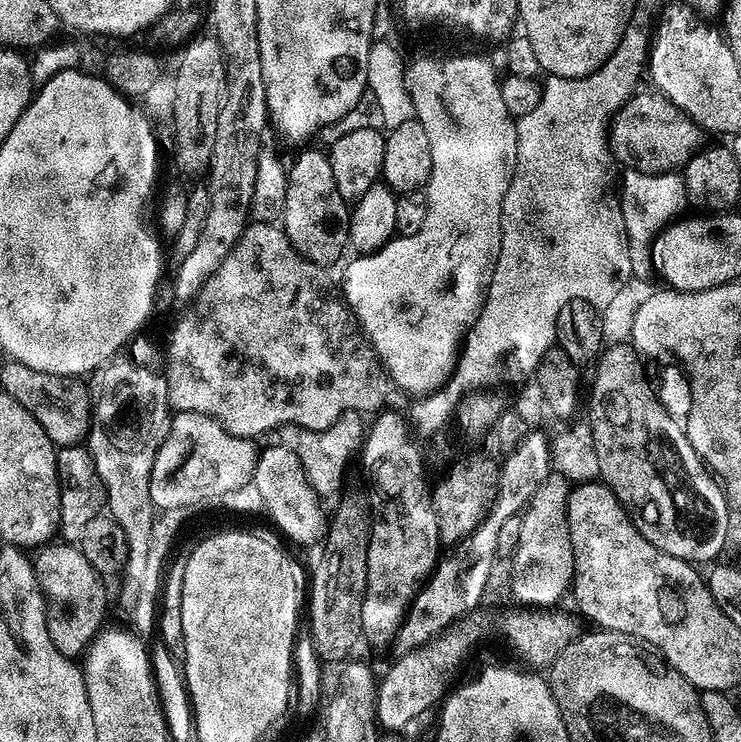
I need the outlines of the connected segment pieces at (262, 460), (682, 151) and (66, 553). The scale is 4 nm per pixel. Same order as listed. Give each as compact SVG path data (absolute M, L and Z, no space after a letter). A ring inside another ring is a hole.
M276 442L273 448L268 448L259 453L256 457L256 471L252 473L251 481L256 483L259 493L262 494L264 503L263 511L269 518L289 536L296 544L316 544L319 545L326 536L326 508L322 505L322 498L310 486L306 478L306 470L302 470L302 462L294 450L290 450L282 442Z
M640 90L630 97L612 117L608 130L608 147L612 149L615 163L624 164L625 169L642 171L650 175L664 172L675 173L677 170L683 169L689 158L700 151L702 147L700 136L702 137L700 125L692 121L681 108L669 102L661 92Z
M72 542L56 543L49 543L35 553L34 573L46 605L50 642L63 656L76 658L85 651L93 636L101 629L100 622L104 618L104 607L108 600L100 585L101 573L96 572L90 562L86 562L79 547Z

